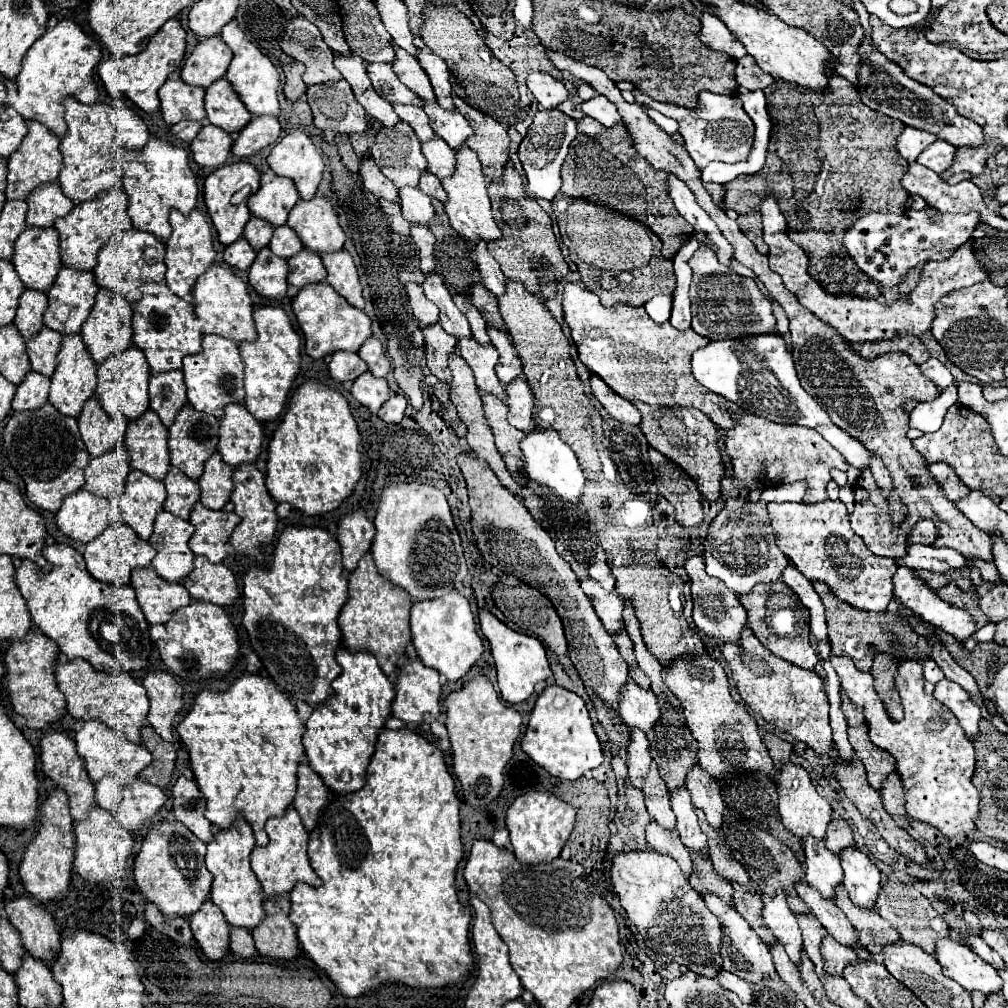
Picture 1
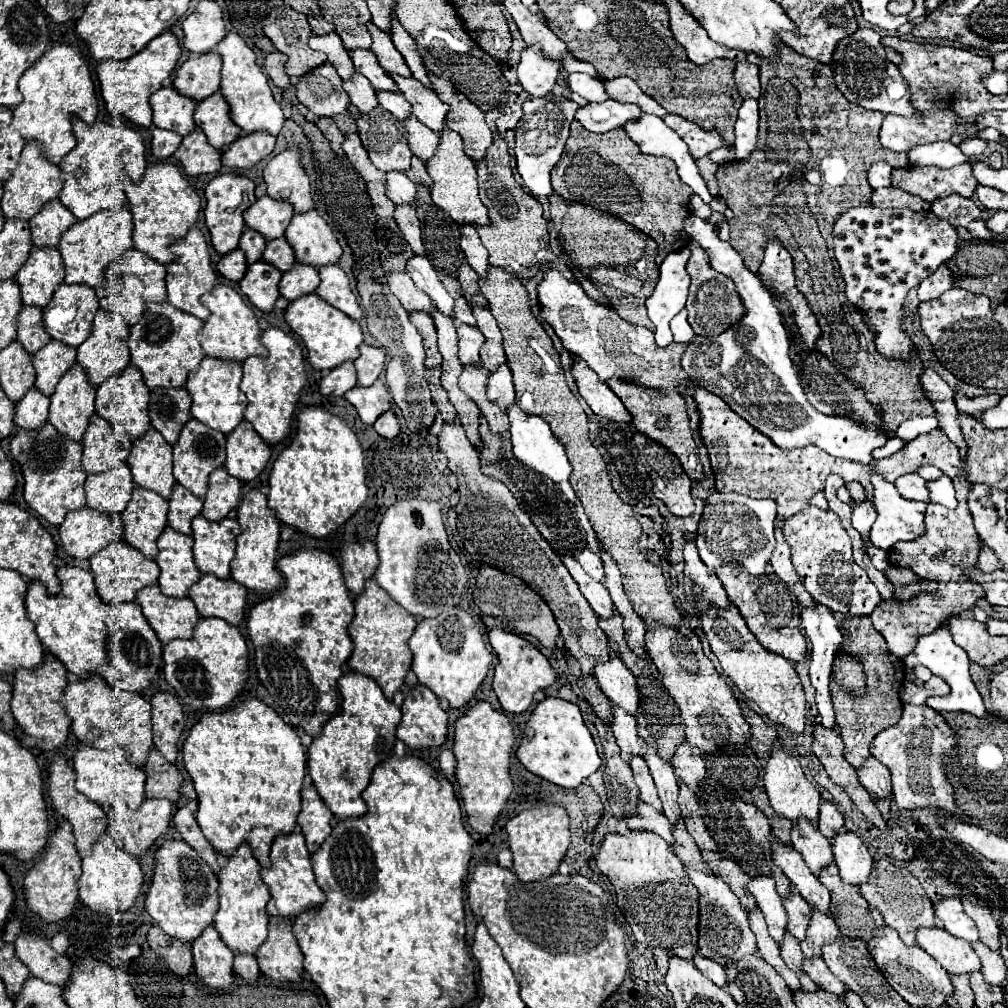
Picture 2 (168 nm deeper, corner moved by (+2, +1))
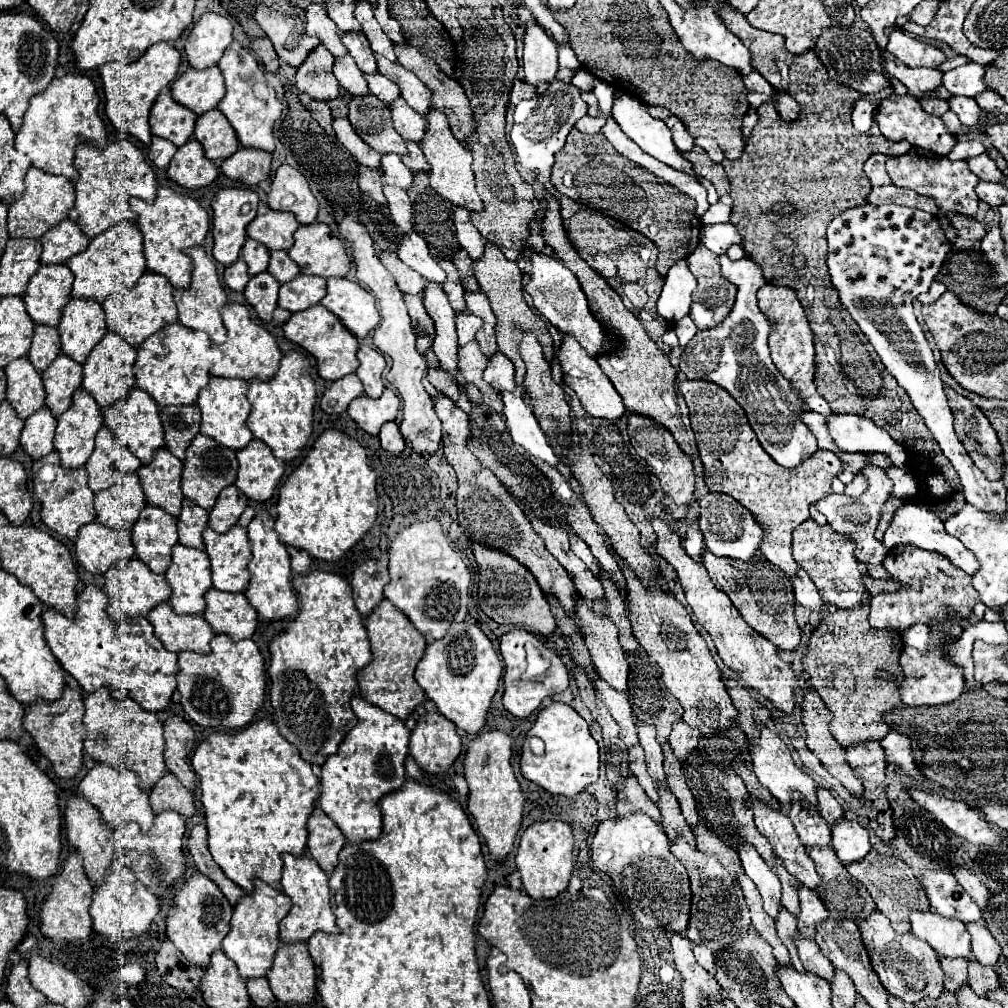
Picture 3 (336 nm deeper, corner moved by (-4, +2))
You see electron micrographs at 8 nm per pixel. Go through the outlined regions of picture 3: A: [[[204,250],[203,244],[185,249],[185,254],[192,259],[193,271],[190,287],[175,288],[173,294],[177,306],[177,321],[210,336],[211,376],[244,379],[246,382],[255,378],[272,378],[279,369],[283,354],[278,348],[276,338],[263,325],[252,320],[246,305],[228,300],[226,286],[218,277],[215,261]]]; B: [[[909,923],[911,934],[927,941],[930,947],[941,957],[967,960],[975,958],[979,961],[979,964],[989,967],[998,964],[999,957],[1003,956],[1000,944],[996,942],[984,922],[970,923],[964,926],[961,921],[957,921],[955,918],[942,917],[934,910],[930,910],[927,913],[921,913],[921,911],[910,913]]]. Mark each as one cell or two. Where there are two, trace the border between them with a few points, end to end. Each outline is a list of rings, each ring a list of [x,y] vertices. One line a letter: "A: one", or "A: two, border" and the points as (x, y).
A: two, border (228, 300), (218, 309), (225, 329), (225, 338), (219, 343), (211, 342)
B: two, border (966, 926), (965, 928), (970, 936), (973, 957)

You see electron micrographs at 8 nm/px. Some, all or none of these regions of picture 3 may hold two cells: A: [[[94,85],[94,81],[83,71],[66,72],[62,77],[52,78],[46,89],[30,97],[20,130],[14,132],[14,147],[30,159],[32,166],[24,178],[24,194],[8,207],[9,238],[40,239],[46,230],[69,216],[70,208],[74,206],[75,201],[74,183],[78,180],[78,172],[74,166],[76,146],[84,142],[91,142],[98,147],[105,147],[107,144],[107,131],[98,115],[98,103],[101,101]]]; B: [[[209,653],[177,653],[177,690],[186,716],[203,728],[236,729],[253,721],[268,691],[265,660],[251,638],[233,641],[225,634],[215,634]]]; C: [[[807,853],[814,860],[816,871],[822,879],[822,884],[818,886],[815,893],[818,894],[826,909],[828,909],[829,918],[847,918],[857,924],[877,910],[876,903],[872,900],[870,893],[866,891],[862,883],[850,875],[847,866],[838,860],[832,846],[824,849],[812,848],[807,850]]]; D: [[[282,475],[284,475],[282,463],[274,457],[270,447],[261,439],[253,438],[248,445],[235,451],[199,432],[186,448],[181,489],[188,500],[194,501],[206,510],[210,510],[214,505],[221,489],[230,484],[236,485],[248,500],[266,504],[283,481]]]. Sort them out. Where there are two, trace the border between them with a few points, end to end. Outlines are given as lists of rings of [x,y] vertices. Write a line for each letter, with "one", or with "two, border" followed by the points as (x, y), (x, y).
A: two, border (32, 166), (42, 168), (48, 173), (62, 174), (73, 184)
B: one
C: one
D: two, border (235, 451), (238, 466), (233, 484)

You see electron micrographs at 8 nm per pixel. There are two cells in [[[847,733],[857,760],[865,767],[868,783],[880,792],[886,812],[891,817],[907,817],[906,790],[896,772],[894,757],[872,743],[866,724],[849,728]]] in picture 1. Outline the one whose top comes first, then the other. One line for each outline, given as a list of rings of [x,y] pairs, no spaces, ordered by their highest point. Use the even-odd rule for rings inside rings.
[[[866,724],[847,729],[848,740],[854,748],[857,760],[865,767],[868,783],[878,792],[883,789],[883,780],[890,772],[896,772],[896,762],[888,751],[876,747],[870,740]]]
[[[890,772],[886,780],[883,780],[883,789],[880,795],[883,807],[891,817],[907,817],[906,790],[898,772]]]

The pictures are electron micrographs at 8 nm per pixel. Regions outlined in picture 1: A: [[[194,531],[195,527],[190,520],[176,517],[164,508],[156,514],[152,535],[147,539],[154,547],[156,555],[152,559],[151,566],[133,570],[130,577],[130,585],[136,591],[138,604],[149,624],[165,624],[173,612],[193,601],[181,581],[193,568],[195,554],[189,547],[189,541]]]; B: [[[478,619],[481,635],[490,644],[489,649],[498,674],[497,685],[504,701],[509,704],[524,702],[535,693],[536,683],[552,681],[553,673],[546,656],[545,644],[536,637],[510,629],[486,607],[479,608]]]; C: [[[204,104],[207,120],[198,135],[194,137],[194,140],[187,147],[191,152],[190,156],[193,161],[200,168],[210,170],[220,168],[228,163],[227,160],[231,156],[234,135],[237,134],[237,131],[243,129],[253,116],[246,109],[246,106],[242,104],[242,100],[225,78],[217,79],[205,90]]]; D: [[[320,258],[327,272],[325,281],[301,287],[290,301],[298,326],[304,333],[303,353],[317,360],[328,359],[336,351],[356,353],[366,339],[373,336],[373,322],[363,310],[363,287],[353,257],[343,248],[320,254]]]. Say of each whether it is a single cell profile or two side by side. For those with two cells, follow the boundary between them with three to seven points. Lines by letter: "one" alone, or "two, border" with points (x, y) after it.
A: two, border (150, 566), (167, 581), (180, 582)
B: one
C: two, border (206, 122), (208, 121), (220, 126), (233, 135)
D: two, border (325, 281), (353, 306), (362, 309)

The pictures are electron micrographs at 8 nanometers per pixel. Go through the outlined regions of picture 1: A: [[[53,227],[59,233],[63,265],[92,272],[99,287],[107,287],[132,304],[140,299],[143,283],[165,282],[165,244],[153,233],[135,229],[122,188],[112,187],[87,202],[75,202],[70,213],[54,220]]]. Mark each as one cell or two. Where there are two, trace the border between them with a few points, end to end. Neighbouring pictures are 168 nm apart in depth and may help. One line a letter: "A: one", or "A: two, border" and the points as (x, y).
A: two, border (132, 226), (119, 230), (99, 248), (91, 271)

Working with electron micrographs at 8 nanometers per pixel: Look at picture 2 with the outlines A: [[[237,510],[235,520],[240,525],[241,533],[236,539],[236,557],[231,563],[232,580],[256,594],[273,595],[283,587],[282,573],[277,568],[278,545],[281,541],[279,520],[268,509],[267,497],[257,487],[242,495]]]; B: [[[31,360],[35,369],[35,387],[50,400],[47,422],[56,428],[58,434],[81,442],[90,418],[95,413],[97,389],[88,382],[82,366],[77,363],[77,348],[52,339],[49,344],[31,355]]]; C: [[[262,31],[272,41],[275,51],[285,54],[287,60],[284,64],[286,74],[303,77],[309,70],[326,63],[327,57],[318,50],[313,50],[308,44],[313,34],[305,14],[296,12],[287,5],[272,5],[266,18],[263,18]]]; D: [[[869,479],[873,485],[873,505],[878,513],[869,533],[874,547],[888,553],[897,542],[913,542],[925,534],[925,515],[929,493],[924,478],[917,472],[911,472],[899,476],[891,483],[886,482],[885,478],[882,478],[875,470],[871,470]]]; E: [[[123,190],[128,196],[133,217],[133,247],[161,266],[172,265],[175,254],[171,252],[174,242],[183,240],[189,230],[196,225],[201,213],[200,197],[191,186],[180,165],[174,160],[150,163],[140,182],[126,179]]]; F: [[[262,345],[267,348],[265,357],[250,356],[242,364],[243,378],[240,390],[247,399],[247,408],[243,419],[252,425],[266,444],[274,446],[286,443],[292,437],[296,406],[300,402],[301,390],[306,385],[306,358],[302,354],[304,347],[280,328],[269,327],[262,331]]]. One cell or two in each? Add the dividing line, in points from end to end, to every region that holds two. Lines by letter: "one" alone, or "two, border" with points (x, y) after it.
A: one
B: two, border (76, 363), (61, 376), (50, 397)
C: one
D: two, border (893, 482), (895, 489), (905, 499), (927, 502)
E: one
F: one

